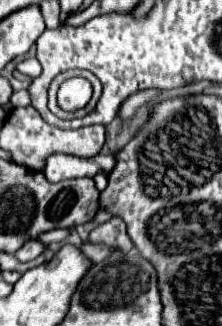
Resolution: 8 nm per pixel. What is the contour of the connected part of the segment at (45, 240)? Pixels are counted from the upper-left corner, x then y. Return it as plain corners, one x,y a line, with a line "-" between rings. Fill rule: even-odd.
56,228
56,230
52,230
52,232
40,234
40,236
38,236
38,240
40,240
44,246
50,246
50,244
54,244
54,242
60,242
60,240
64,240
66,236
68,236
68,230

